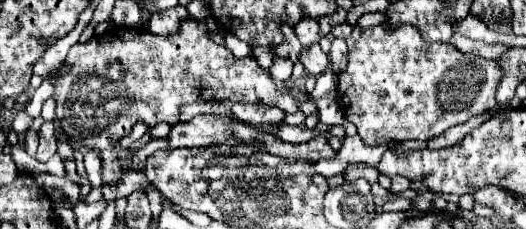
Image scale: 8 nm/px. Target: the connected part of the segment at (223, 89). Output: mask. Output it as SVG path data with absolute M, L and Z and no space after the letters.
M192 17L170 37L158 37L146 29L114 27L84 45L74 45L64 67L48 77L54 79L56 117L68 141L98 151L102 157L102 185L120 183L121 161L114 145L130 133L136 121L144 121L150 127L162 121L176 125L180 105L212 99L276 105L288 113L298 111L298 99L278 91L270 73L256 59L236 59L224 45L216 45L208 37L204 21L194 21Z

